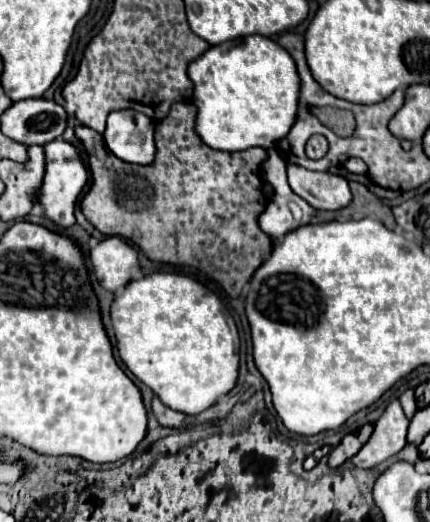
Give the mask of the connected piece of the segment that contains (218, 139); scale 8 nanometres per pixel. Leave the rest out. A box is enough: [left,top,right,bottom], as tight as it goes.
[188,35,300,151]

